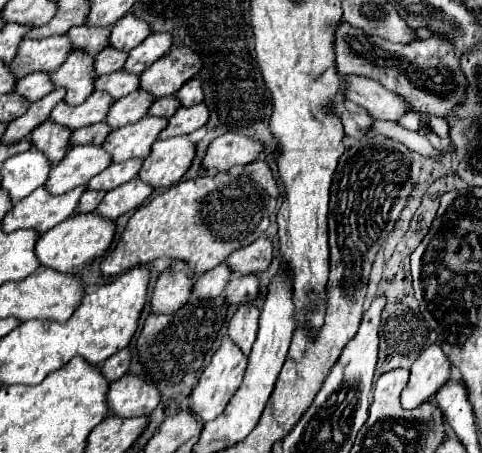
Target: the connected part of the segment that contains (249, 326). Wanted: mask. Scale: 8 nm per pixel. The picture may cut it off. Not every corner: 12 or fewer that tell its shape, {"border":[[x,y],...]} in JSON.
{"border":[[245,303],[227,333],[249,353],[257,337],[259,307]]}

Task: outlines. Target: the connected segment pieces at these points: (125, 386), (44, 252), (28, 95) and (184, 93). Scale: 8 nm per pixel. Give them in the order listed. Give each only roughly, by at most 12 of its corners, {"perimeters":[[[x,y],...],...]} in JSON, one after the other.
{"perimeters":[[[135,375],[107,389],[117,417],[143,417],[159,405],[159,391]],[[75,213],[39,235],[47,269],[77,273],[109,249],[113,221]],[[31,73],[15,83],[15,93],[37,101],[53,91],[47,73]],[[189,79],[175,97],[183,107],[203,101],[201,81]]]}

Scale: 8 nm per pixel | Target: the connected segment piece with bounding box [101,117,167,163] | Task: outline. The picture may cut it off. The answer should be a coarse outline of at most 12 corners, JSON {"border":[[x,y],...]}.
{"border":[[167,119],[113,129],[101,147],[111,163],[145,159]]}

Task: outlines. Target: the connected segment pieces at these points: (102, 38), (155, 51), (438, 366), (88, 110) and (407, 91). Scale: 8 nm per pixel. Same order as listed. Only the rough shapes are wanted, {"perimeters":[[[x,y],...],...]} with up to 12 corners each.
{"perimeters":[[[69,29],[73,49],[95,57],[107,47],[109,29]],[[155,33],[129,51],[123,71],[143,73],[169,53],[173,39]],[[439,343],[413,363],[401,405],[415,409],[451,377]],[[93,91],[85,103],[55,105],[49,119],[69,131],[103,121],[111,97]],[[339,23],[335,67],[447,117],[465,77],[451,43],[391,43]]]}

